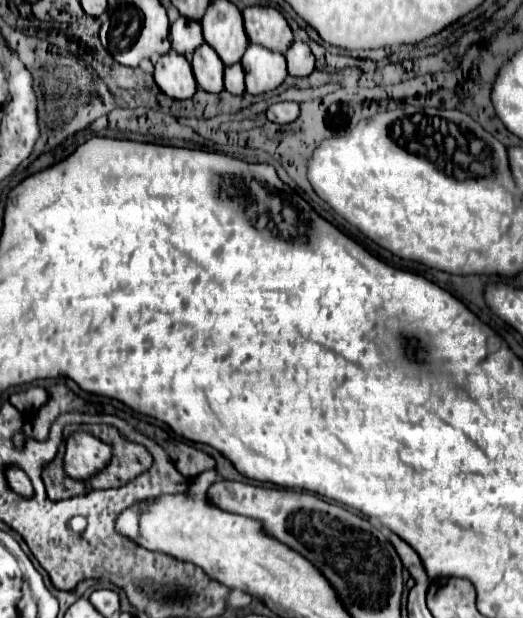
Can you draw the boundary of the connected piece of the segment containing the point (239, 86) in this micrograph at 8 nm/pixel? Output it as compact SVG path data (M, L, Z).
M240 64L228 66L224 72L224 84L230 94L244 94L244 70Z

